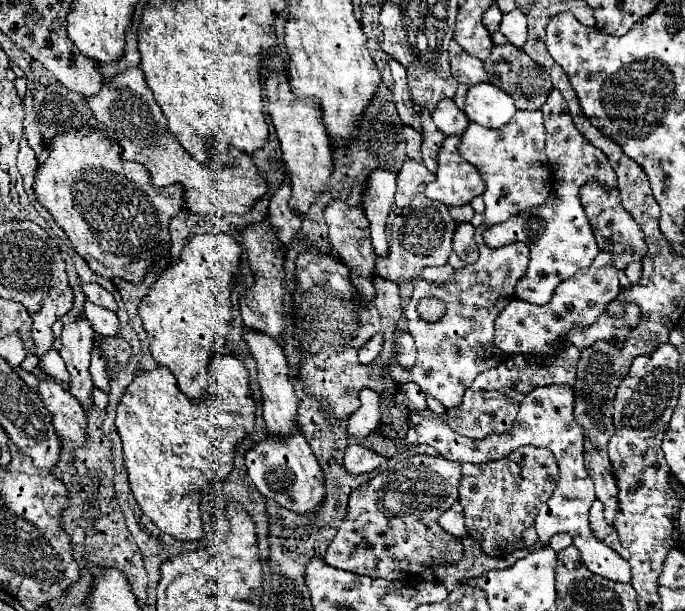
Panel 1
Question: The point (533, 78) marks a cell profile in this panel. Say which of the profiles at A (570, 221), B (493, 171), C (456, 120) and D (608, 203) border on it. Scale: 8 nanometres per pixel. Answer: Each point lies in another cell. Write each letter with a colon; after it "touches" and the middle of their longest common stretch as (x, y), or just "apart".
A: touches (546, 99)
B: touches (528, 110)
C: apart
D: apart

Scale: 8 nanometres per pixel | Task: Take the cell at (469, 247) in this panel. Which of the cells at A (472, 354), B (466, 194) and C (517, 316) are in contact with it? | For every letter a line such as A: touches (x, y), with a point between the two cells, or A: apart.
A: touches (475, 261)
B: apart
C: apart

